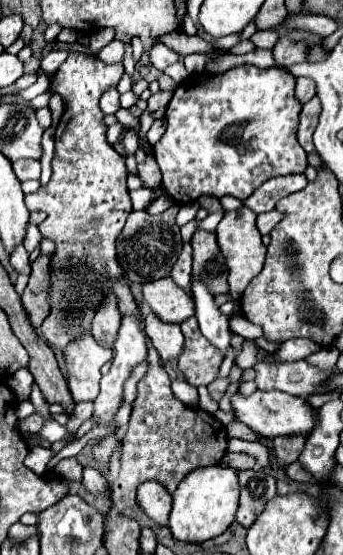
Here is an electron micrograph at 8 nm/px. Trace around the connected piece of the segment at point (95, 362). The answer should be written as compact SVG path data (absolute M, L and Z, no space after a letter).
M92 333L82 335L80 339L72 341L64 349L64 363L66 363L66 383L72 393L74 403L84 403L84 401L94 401L98 395L98 383L100 383L100 367L112 359L112 349L100 347L94 339Z

